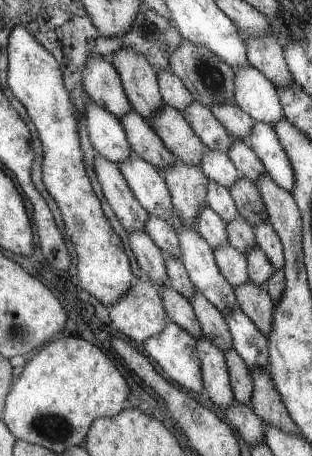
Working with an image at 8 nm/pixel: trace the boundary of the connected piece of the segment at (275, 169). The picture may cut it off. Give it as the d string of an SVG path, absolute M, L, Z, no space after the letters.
M256 122L245 143L256 153L271 179L283 189L295 189L295 174L277 134L268 123Z

